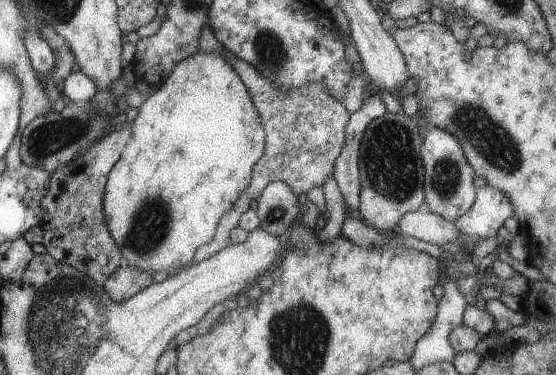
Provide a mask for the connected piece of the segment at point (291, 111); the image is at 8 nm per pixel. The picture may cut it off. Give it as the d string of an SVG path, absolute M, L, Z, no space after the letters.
M231 56L230 64L241 76L245 87L247 87L250 93L252 102L257 108L261 125L266 135L264 152L261 159L258 159L257 163L253 166L252 180L247 186L247 189L242 191L241 195L236 199L234 206L220 219L213 239L209 243L203 244L195 252L193 258L193 263L195 264L212 255L218 254L219 251L225 249L225 247L232 243L230 231L238 225L241 214L250 208L250 203L253 200L258 199L269 182L279 180L287 184L296 196L301 195L301 193L307 193L313 187L322 186L327 181L327 177L331 175L335 160L339 157L343 149L346 127L351 115L343 105L343 102L333 98L326 88L318 82L309 83L302 88L285 90L282 86L277 86L273 82L270 82L268 78L262 76L260 74L261 72L258 72L252 65L239 59L239 56Z

